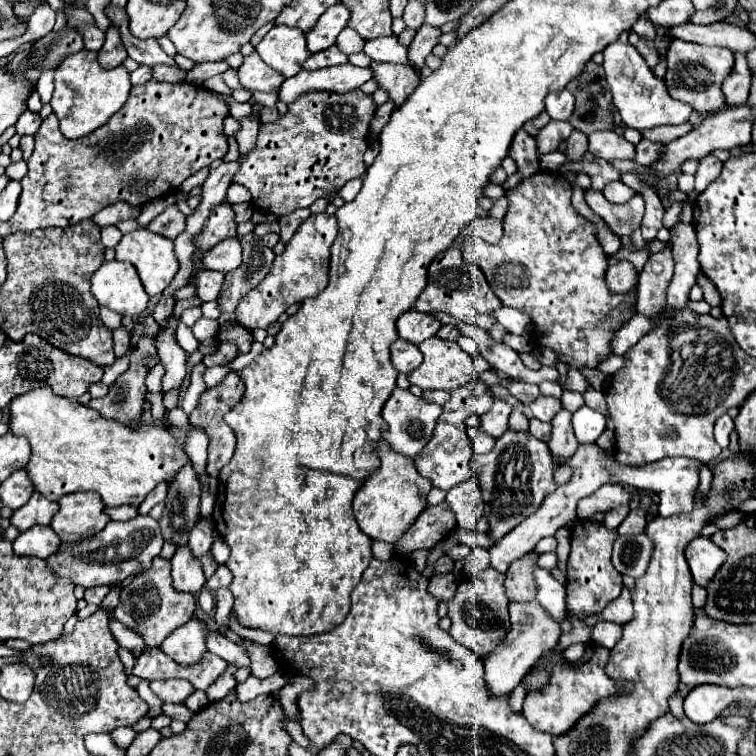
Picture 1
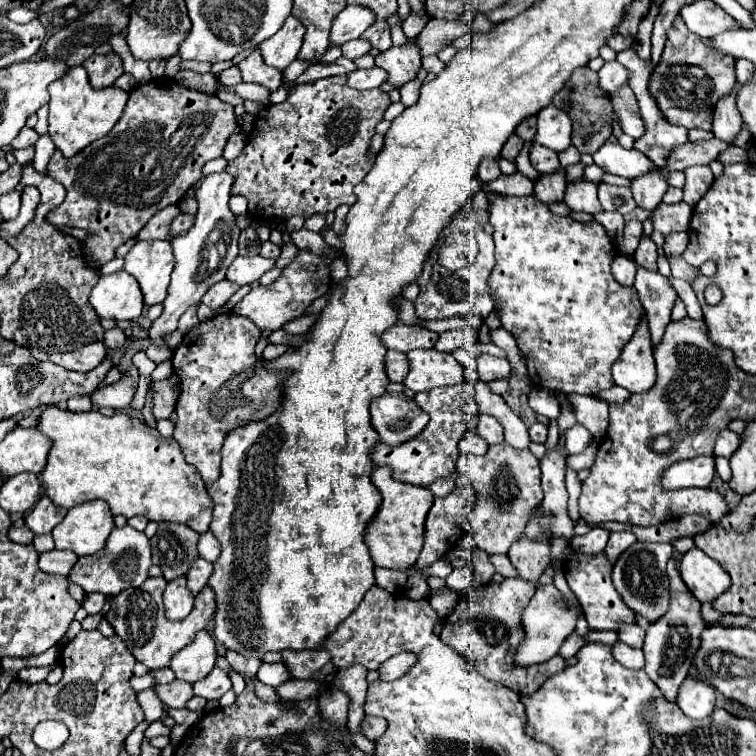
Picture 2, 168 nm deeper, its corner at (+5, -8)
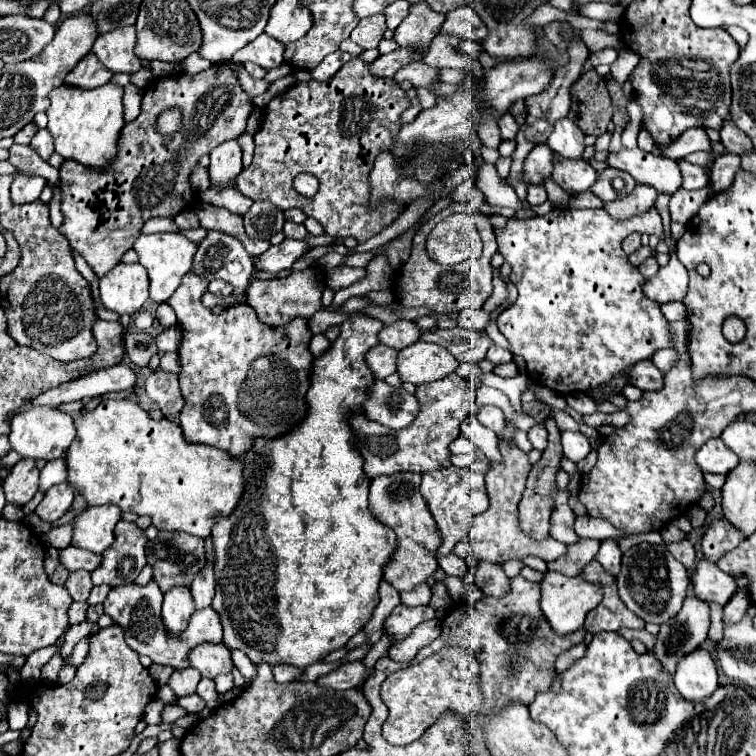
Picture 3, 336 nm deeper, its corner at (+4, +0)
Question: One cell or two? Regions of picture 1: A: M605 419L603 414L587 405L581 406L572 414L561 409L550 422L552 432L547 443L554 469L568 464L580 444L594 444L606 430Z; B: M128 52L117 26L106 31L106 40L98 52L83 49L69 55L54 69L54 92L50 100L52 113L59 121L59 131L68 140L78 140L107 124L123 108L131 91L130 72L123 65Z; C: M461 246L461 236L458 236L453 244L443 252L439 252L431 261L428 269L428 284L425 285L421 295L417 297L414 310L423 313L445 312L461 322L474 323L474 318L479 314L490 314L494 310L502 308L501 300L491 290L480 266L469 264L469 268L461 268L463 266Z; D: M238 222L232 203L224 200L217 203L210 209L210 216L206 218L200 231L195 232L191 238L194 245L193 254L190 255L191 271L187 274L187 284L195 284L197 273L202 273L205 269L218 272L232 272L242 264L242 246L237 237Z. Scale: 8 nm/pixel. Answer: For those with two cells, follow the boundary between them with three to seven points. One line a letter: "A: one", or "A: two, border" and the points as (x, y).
A: two, border (573, 413), (571, 416), (571, 427), (579, 444)
B: two, border (98, 53), (96, 61), (103, 67), (121, 66)
C: one
D: two, border (236, 237), (221, 241), (203, 256), (203, 263), (207, 267)

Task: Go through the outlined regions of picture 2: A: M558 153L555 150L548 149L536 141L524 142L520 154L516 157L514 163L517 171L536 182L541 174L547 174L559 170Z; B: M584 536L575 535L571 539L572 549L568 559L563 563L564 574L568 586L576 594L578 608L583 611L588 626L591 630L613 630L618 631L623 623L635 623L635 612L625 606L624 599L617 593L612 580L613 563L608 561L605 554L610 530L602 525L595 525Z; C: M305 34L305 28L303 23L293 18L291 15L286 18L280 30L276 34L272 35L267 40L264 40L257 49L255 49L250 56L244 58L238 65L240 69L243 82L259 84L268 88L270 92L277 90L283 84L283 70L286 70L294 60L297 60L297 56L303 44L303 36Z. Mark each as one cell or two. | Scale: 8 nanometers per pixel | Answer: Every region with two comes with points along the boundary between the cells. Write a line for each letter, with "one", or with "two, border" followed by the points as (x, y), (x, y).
A: two, border (533, 142), (528, 150), (528, 158), (531, 165), (540, 175)
B: two, border (572, 548), (582, 549), (590, 555), (604, 551)
C: two, border (256, 49), (267, 65), (275, 67), (281, 72)

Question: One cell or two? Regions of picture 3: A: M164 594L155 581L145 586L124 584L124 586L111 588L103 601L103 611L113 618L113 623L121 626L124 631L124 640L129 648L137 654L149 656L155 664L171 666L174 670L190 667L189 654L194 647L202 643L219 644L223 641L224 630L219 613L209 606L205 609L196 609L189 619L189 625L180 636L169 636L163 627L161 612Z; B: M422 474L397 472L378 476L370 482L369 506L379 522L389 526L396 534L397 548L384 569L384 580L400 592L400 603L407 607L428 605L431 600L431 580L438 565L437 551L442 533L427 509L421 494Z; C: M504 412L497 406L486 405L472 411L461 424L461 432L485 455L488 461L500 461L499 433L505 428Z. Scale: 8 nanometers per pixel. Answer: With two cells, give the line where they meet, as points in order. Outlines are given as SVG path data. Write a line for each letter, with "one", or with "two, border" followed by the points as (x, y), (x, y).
A: one
B: two, border (430, 582), (425, 580), (411, 590), (400, 592)
C: two, border (476, 411), (477, 419), (497, 435)

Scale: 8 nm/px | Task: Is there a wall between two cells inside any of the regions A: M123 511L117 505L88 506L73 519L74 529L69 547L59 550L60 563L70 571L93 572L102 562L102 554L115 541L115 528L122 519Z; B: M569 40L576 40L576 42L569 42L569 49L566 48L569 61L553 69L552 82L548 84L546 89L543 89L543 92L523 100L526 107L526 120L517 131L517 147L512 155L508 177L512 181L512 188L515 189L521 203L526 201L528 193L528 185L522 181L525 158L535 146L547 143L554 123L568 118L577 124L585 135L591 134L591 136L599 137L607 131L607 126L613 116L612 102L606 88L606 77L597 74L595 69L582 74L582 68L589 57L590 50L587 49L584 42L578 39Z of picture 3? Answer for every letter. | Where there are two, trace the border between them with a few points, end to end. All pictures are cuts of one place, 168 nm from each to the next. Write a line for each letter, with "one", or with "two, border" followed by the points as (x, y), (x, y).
A: two, border (70, 545), (88, 549), (101, 555)
B: two, border (582, 74), (571, 85), (569, 91), (570, 106), (567, 117)

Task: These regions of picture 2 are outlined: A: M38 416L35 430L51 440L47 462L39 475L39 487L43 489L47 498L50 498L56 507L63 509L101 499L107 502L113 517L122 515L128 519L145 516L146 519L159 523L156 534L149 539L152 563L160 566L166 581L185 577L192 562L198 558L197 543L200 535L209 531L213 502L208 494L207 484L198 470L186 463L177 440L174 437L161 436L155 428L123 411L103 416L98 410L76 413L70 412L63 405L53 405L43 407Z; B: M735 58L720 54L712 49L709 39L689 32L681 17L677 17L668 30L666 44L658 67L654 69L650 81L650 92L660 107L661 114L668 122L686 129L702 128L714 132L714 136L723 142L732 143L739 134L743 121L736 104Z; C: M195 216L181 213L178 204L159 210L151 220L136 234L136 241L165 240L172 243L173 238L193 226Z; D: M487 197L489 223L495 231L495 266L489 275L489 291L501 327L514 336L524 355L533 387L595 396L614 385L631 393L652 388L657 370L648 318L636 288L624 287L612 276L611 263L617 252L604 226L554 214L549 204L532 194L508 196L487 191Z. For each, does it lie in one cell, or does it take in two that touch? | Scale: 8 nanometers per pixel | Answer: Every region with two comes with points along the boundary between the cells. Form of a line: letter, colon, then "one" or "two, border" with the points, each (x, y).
A: two, border (159, 523), (162, 520), (178, 521), (189, 525), (201, 534)
B: two, border (735, 90), (725, 93), (714, 105), (712, 109), (712, 129)
C: two, border (181, 213), (178, 213), (169, 223), (167, 238)
D: two, border (643, 313), (630, 339), (623, 346), (611, 366), (610, 373), (614, 384)

